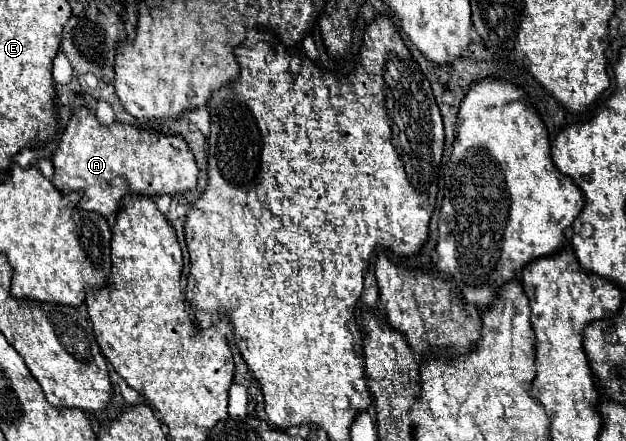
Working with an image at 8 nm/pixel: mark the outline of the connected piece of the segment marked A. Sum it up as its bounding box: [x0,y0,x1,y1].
[52,107,198,217]

